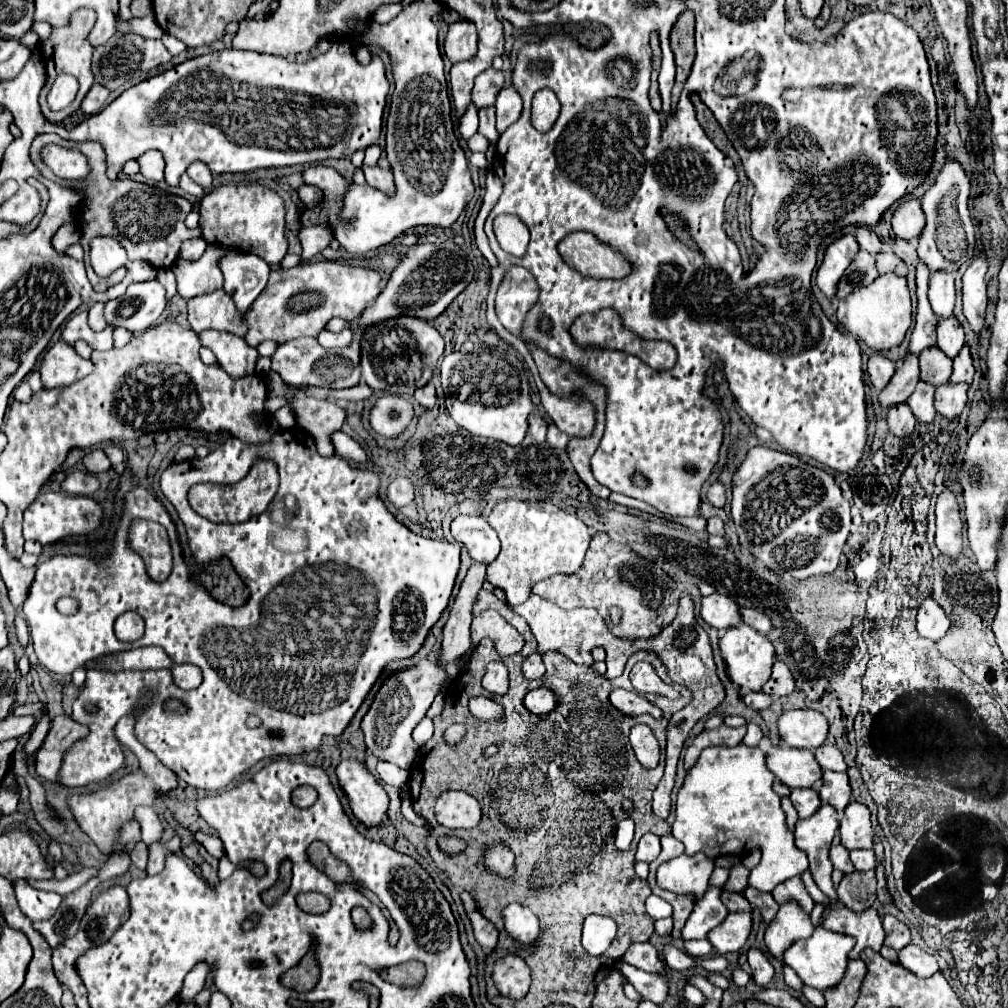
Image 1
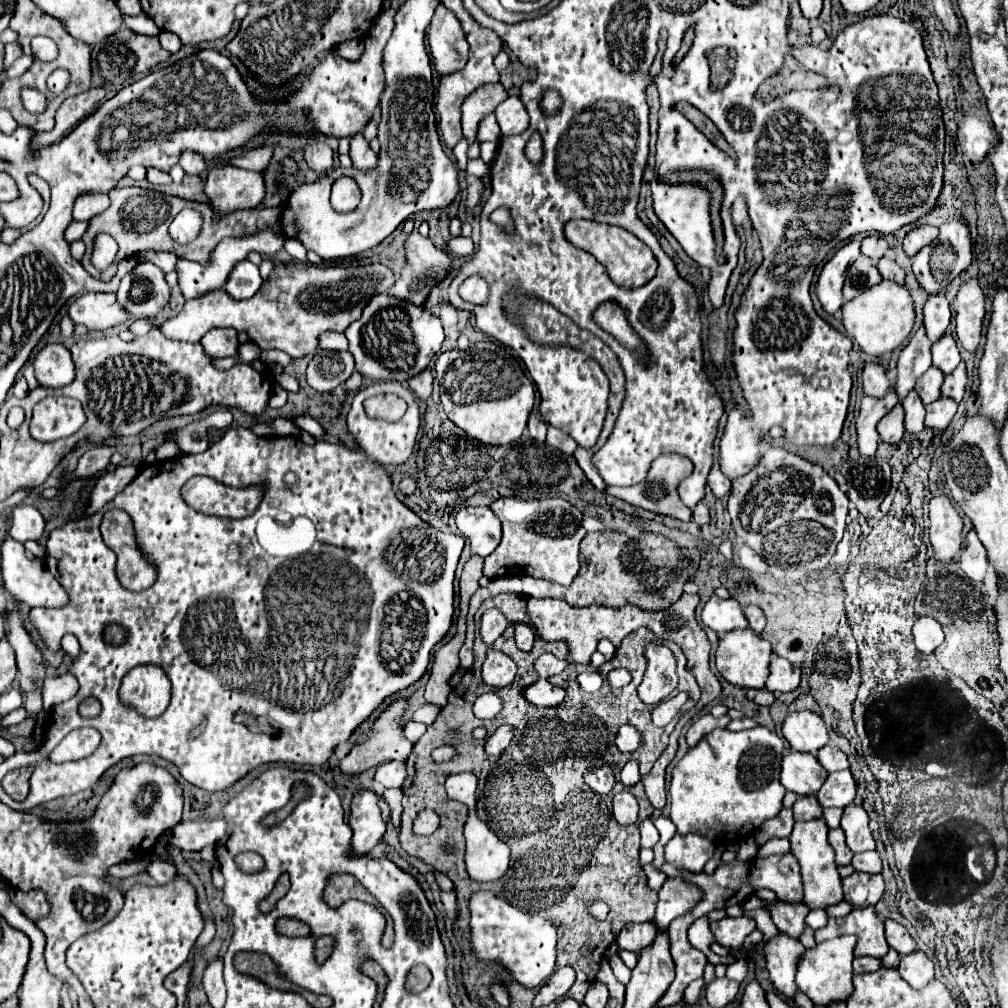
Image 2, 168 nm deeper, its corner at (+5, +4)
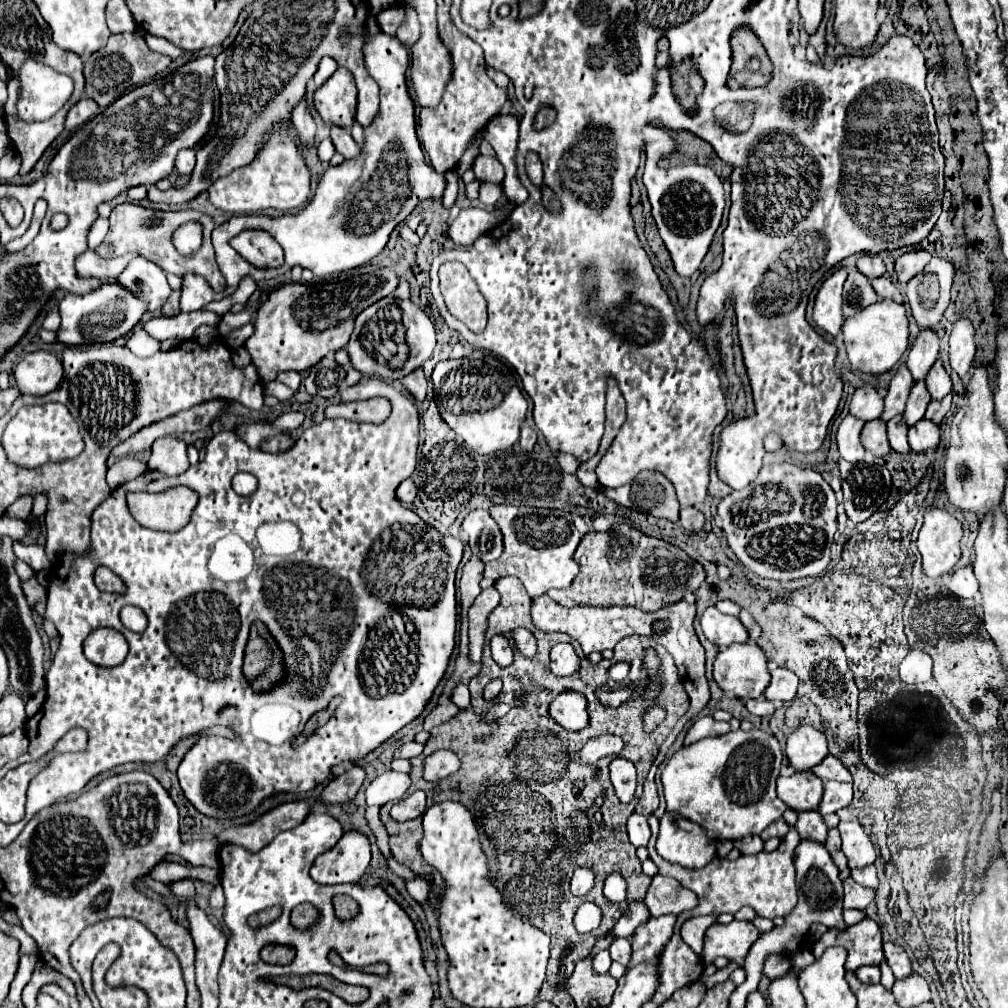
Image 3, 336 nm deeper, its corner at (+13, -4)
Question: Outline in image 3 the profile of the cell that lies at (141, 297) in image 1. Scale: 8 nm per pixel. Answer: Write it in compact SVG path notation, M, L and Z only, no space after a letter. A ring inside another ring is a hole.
M146 257L132 259L118 281L124 283L124 287L128 287L130 291L136 291L136 295L140 295L140 299L148 303L148 311L162 307L172 291L166 281L166 273Z

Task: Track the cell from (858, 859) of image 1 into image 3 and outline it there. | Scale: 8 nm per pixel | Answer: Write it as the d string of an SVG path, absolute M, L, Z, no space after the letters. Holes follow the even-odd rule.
M870 865L870 867L864 867L864 869L854 869L852 871L852 879L864 887L870 887L870 889L878 889L878 875L876 875L876 867Z

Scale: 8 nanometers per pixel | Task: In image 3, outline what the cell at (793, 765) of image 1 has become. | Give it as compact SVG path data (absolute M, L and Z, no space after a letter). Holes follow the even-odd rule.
M796 771L790 777L780 777L776 785L776 795L796 813L818 809L822 791L824 783L812 771Z

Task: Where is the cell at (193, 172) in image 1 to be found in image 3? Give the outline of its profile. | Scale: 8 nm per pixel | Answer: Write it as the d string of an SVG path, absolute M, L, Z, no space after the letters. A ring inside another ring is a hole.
M182 149L178 153L178 157L176 157L178 173L182 173L182 175L190 175L192 173L192 169L194 169L194 155L196 155L194 149Z

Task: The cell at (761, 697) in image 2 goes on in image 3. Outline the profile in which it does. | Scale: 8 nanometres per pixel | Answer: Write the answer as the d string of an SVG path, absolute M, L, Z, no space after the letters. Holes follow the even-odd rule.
M758 697L758 699L748 699L746 701L746 709L752 713L752 715L760 715L760 717L770 717L774 711L776 711L776 707L774 707L774 703L772 701L768 701L768 699L764 699L764 697Z

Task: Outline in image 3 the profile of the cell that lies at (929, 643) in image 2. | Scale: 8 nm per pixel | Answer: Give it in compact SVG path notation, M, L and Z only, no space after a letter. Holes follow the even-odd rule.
M912 649L900 663L900 681L906 685L932 681L932 659L924 651Z

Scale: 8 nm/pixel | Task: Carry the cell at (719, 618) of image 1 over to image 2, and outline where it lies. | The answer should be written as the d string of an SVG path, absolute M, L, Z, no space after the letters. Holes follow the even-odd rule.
M712 595L702 609L702 621L718 635L724 635L726 631L732 631L732 629L748 627L742 607L734 597L720 599L718 595Z

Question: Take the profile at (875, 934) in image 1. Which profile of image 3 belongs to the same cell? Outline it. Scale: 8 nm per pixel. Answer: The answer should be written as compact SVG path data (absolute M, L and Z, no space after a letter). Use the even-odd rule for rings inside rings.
M868 917L858 925L848 927L846 931L828 929L812 949L814 957L820 959L824 949L832 945L842 945L848 951L848 957L846 957L848 971L856 971L862 965L880 965L884 961L882 931L878 923Z

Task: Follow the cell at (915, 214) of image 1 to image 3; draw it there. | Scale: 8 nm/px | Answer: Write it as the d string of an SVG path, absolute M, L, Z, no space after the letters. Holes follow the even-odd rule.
M924 249L908 251L902 257L898 257L896 259L896 273L898 273L900 285L906 285L912 277L916 277L928 265L928 259L932 259L932 255Z

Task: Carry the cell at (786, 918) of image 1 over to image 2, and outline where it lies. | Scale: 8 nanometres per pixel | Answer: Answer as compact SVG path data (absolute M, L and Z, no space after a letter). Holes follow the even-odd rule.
M780 931L776 937L764 941L762 947L766 957L766 967L770 971L770 981L780 993L784 993L786 997L794 997L798 989L794 983L794 973L796 973L796 963L804 953L804 945L798 939Z

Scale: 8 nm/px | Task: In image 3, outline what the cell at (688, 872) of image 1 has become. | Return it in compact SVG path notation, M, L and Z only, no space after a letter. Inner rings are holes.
M672 811L660 817L656 849L666 861L692 869L700 869L716 857L716 841L706 835L704 827Z

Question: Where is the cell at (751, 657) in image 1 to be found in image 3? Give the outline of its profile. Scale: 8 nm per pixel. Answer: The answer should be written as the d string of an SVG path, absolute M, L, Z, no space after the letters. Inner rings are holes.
M756 643L730 645L714 661L714 679L722 691L758 699L770 683L764 651Z

